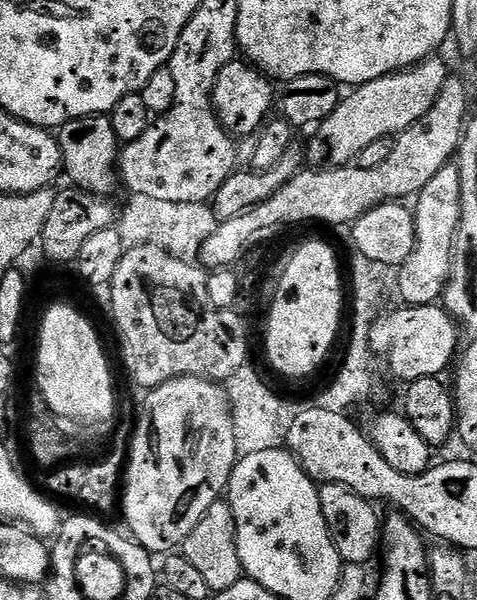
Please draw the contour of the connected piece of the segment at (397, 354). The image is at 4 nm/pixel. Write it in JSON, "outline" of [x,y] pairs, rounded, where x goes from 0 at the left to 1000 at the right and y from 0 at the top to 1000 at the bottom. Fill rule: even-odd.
{"outline":[[[918,505],[891,510],[836,510],[813,533],[795,530],[782,540],[778,585],[788,595],[811,593],[811,607],[820,612],[822,623],[832,632],[845,633],[843,637],[901,627],[927,628],[929,618],[937,612],[939,615],[948,612],[964,585],[962,560],[966,562],[962,542],[954,538],[937,515]]]}

